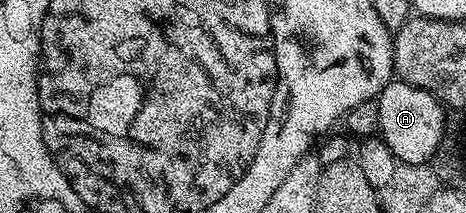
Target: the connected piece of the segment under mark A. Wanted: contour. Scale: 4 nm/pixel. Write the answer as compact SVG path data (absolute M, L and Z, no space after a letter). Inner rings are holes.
M393 80L380 91L375 99L380 121L379 137L389 146L397 163L408 168L431 163L432 146L440 139L440 112L443 105L430 92L410 84Z

